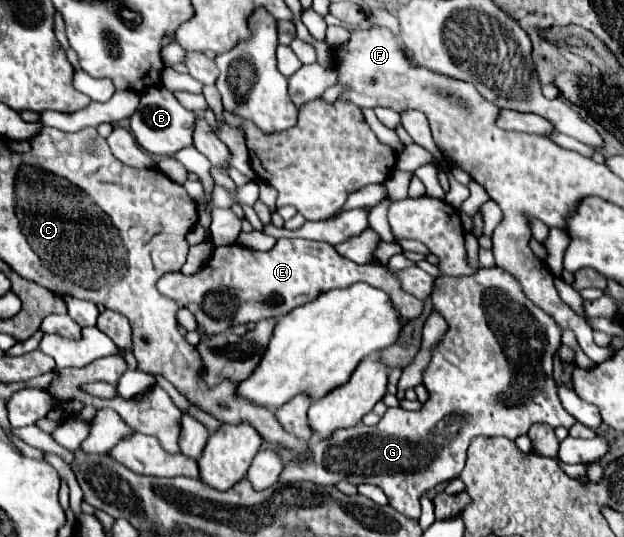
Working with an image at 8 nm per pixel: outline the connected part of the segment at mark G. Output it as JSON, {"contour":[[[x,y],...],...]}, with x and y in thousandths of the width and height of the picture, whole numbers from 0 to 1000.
{"contour":[[[801,497],[769,501],[756,516],[702,516],[692,546],[696,575],[718,601],[718,620],[696,650],[692,672],[678,695],[678,717],[689,724],[689,743],[670,765],[647,765],[641,758],[622,762],[606,791],[558,795],[532,806],[526,818],[497,825],[497,855],[474,862],[468,855],[452,885],[452,899],[497,896],[506,903],[538,903],[561,896],[567,903],[596,899],[609,907],[625,940],[654,966],[673,963],[673,922],[708,896],[724,896],[737,885],[747,858],[750,829],[760,814],[814,814],[843,810],[853,788],[878,788],[885,795],[917,795],[923,780],[901,758],[891,709],[885,702],[888,654],[897,646],[897,605],[840,549],[833,527]]]}

